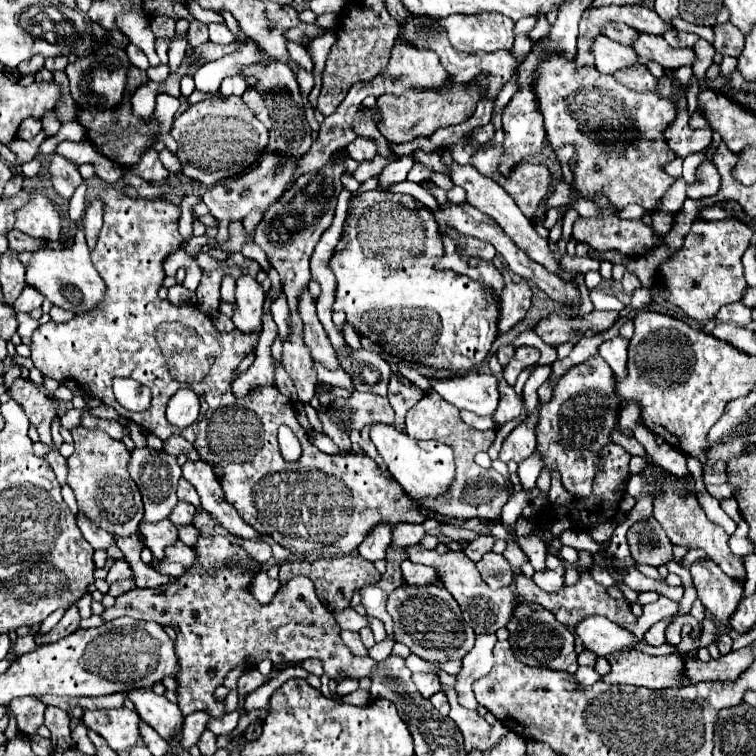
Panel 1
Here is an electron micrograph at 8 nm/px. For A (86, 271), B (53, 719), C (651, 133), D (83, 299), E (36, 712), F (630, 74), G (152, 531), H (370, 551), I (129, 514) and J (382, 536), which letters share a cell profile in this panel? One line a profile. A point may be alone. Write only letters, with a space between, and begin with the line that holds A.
A D
B
C
E
F
G
H J
I

